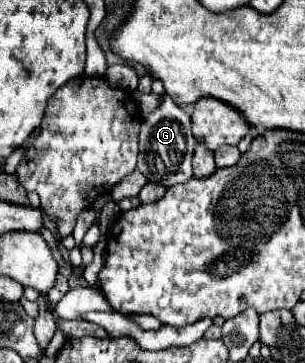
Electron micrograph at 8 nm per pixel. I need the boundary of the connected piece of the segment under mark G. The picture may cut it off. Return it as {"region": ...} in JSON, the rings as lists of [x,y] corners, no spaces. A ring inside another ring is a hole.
{"region":[[[161,91],[163,95],[163,103],[159,105],[157,111],[149,113],[149,121],[143,119],[141,123],[141,135],[139,135],[139,161],[137,161],[137,169],[151,181],[151,183],[159,183],[163,187],[171,187],[175,183],[185,183],[193,177],[193,167],[191,167],[191,159],[193,159],[193,149],[197,145],[195,135],[191,133],[191,117],[179,107],[175,105],[165,91]],[[155,159],[153,169],[149,167],[149,161]]]}

